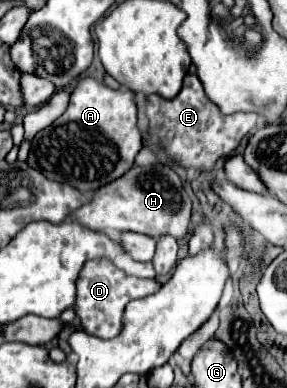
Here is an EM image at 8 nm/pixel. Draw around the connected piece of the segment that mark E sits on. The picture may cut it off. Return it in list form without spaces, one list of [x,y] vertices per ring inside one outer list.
[[[193,73],[185,75],[183,87],[175,99],[165,101],[159,95],[149,95],[145,113],[149,117],[149,135],[157,135],[161,149],[171,161],[195,171],[211,171],[217,159],[233,155],[241,139],[255,129],[259,119],[257,113],[221,113],[221,109],[209,101],[199,77]]]

